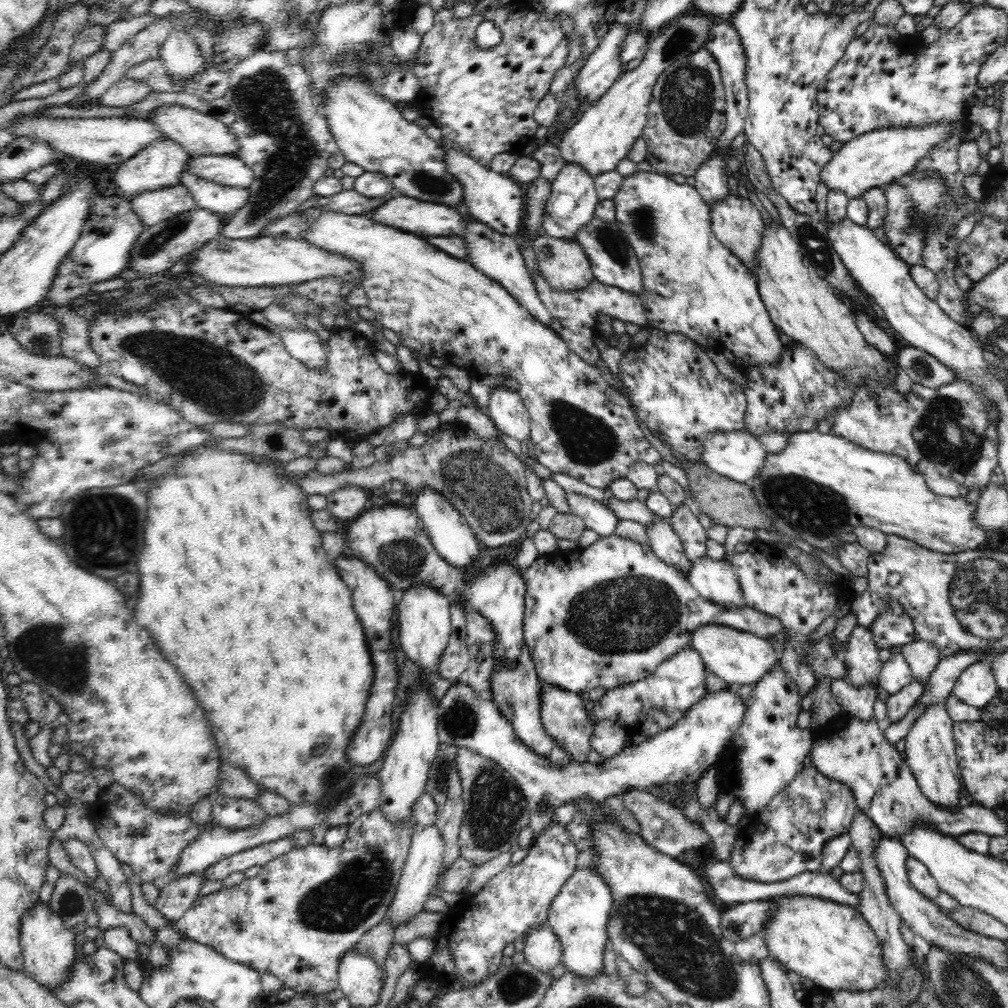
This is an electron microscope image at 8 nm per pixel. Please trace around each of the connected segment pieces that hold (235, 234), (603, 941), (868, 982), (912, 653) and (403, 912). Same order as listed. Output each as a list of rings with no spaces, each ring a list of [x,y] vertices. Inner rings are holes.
[[[257,51],[243,58],[230,71],[230,86],[224,98],[236,115],[228,129],[237,144],[237,157],[253,170],[255,179],[248,188],[248,202],[225,219],[221,232],[234,239],[251,239],[262,235],[272,222],[296,213],[296,209],[312,196],[316,182],[329,173],[328,158],[338,147],[314,103],[310,75],[303,65],[287,61],[284,52]]]
[[[589,868],[575,870],[554,897],[547,914],[548,926],[563,945],[567,971],[579,976],[596,976],[603,968],[603,955],[608,943],[607,914],[611,907],[607,886]]]
[[[779,894],[769,901],[773,911],[763,922],[764,943],[769,957],[780,963],[786,972],[810,979],[815,988],[830,990],[870,990],[882,988],[886,969],[880,959],[880,943],[858,909],[816,895]]]
[[[912,640],[901,646],[901,653],[906,657],[908,666],[912,667],[912,676],[922,679],[924,684],[933,668],[940,662],[937,660],[937,650],[927,642]]]
[[[436,823],[427,824],[423,829],[415,831],[411,836],[411,845],[407,854],[396,896],[392,906],[388,908],[386,916],[390,917],[394,923],[404,926],[411,916],[423,910],[425,900],[432,892],[432,888],[437,884],[440,870],[442,870],[442,860],[444,856],[444,835],[436,827]]]

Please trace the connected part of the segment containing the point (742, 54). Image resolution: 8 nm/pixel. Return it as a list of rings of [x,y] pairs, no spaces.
[[[730,22],[716,24],[712,37],[706,42],[705,49],[709,51],[710,55],[716,57],[723,80],[726,102],[725,129],[716,146],[718,149],[723,149],[730,146],[736,135],[743,131],[744,122],[749,114],[750,95],[748,95],[748,83],[745,81],[748,59],[746,59],[746,52],[741,44],[739,33]]]

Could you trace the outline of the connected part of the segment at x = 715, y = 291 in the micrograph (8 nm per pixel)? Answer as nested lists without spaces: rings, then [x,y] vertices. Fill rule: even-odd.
[[[636,170],[622,177],[618,192],[612,199],[615,202],[615,221],[623,240],[628,241],[634,250],[641,272],[642,291],[637,295],[643,304],[645,325],[667,333],[682,333],[700,346],[712,346],[718,352],[731,350],[735,356],[733,362],[742,370],[754,363],[774,362],[783,344],[761,301],[755,278],[742,259],[712,232],[709,206],[695,187],[678,183],[654,170]]]

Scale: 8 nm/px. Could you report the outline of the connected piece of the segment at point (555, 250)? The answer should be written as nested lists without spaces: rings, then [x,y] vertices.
[[[540,235],[532,245],[537,272],[556,292],[582,290],[594,279],[582,247],[571,240]]]

